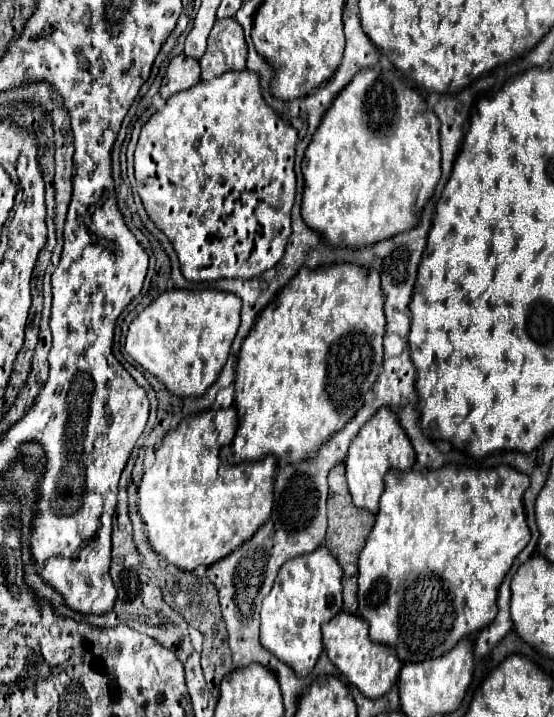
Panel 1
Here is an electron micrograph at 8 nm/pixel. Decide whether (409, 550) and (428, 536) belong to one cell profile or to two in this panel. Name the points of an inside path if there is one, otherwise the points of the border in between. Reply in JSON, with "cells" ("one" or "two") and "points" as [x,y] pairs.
{"cells":"one","points":[[422,545]]}

